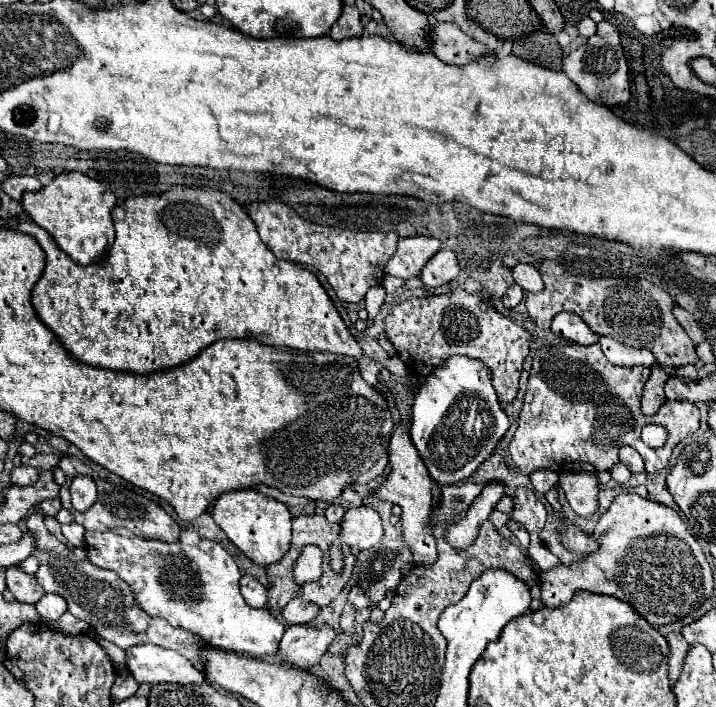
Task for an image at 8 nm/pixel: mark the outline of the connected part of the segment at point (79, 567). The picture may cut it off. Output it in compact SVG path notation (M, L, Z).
M32 513L26 521L26 531L32 529L32 533L36 533L36 553L32 553L40 567L34 573L38 583L44 587L46 593L58 593L60 597L66 599L68 603L68 611L86 621L102 639L112 641L114 645L118 645L120 649L132 649L132 645L144 645L144 643L152 643L158 647L166 647L166 649L174 649L180 655L188 657L196 669L202 671L200 661L198 661L198 647L202 645L202 639L184 631L184 629L176 629L172 627L168 621L160 619L160 617L150 617L148 613L144 613L132 597L132 591L128 589L128 585L112 571L100 569L96 565L92 565L88 559L80 561L74 557L74 551L60 543L44 525L44 519L40 513Z

